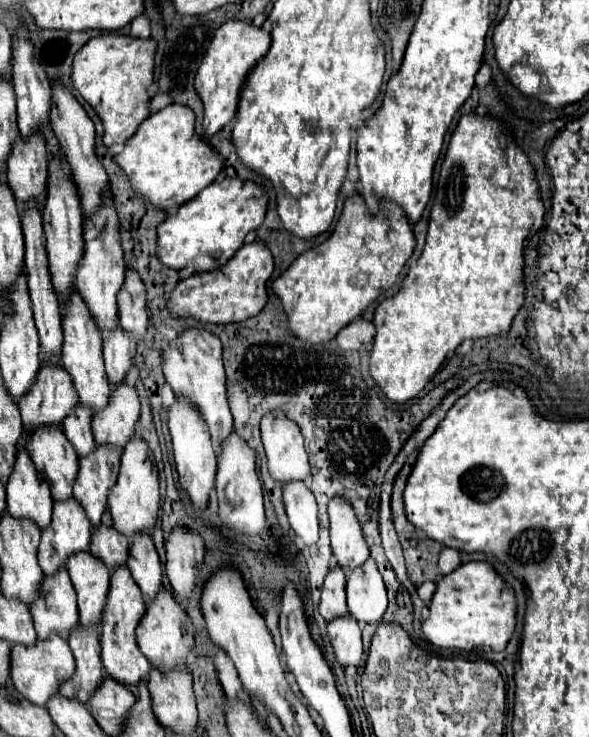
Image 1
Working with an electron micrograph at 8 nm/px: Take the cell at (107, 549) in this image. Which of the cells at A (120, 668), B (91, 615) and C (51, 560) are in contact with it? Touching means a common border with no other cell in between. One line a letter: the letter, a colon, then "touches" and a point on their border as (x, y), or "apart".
A: touches (118, 565)
B: touches (100, 559)
C: touches (90, 539)

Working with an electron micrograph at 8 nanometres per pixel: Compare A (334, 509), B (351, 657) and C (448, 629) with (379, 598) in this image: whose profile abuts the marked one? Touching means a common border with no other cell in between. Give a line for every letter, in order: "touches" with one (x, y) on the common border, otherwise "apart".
A: touches (358, 565)
B: touches (355, 619)
C: apart

